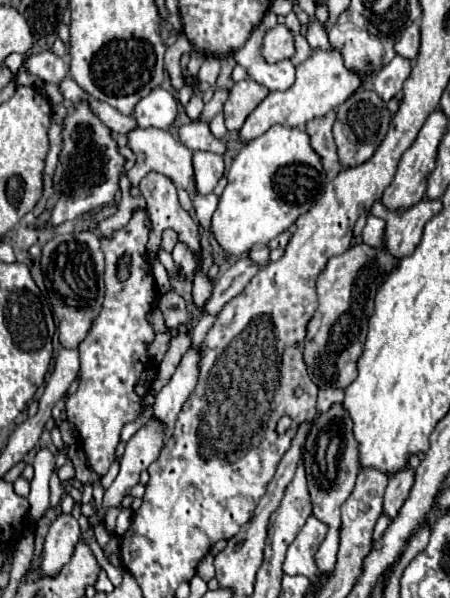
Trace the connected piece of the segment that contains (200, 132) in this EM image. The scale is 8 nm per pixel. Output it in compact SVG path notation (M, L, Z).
M189 122L179 128L179 140L185 144L189 150L209 150L223 154L225 152L225 142L213 138L209 132L209 126L205 122Z

